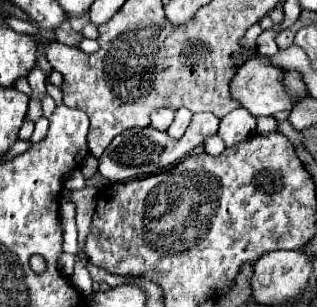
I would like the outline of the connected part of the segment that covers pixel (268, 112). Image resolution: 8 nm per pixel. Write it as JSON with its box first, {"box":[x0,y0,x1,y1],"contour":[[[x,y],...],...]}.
{"box":[231,54,301,116],"contour":[[[257,54],[255,58],[251,58],[239,66],[239,70],[231,82],[231,94],[253,116],[275,116],[281,110],[293,110],[301,102],[301,98],[295,98],[287,92],[287,88],[283,84],[285,74],[287,74],[287,70],[283,70],[281,66],[275,66],[267,56]]]}

